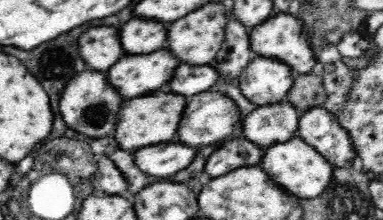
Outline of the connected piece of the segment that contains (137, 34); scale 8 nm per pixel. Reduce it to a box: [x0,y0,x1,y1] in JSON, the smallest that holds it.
[121,20,167,54]

